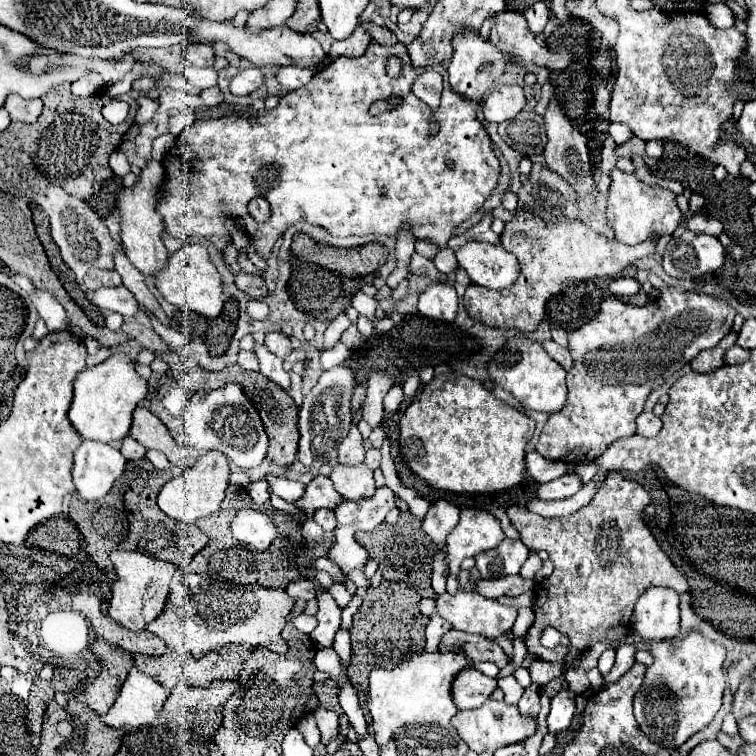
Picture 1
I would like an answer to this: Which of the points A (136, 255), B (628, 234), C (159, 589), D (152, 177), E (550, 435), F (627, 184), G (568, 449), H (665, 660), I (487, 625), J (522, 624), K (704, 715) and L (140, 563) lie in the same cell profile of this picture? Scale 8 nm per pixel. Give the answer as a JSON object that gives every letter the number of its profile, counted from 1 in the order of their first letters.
{"A":1,"B":2,"C":3,"D":1,"E":4,"F":2,"G":4,"H":5,"I":6,"J":7,"K":5,"L":3}

